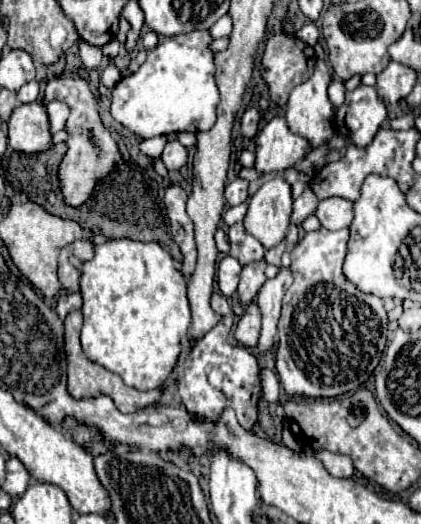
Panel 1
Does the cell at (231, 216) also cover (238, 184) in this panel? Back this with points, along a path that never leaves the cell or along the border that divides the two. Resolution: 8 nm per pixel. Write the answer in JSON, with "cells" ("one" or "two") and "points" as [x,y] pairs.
{"cells":"two","points":[[226,207],[238,206],[244,201],[246,201]]}

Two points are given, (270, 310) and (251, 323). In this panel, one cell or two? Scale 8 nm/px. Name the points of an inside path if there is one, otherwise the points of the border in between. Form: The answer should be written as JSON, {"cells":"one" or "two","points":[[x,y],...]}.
{"cells":"two","points":[[256,300],[257,305],[259,305],[260,312],[262,313],[262,327],[260,330],[259,342],[256,346],[256,349]]}

